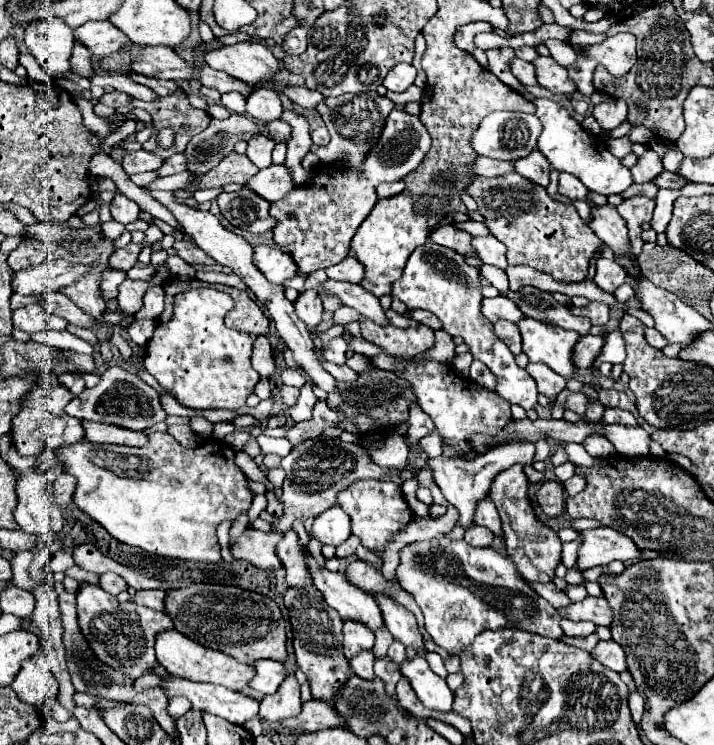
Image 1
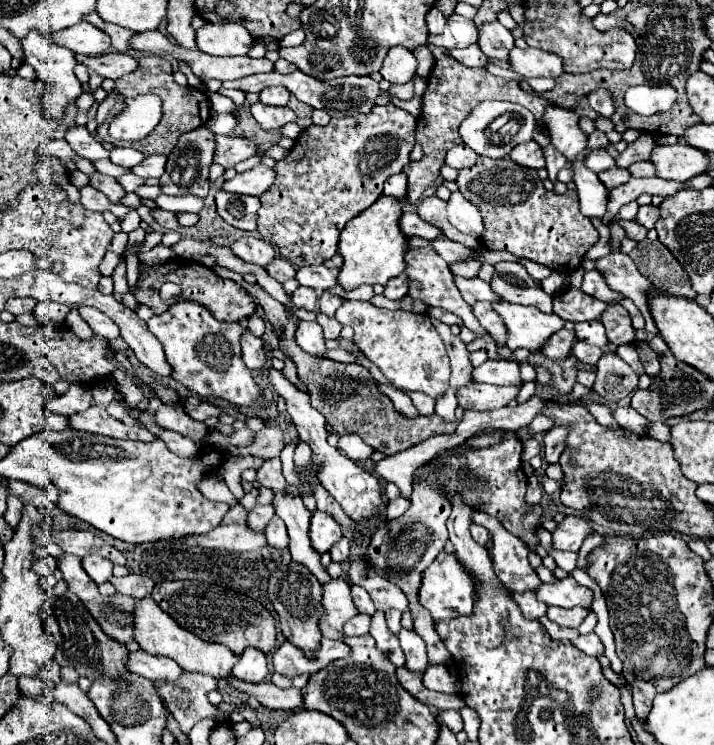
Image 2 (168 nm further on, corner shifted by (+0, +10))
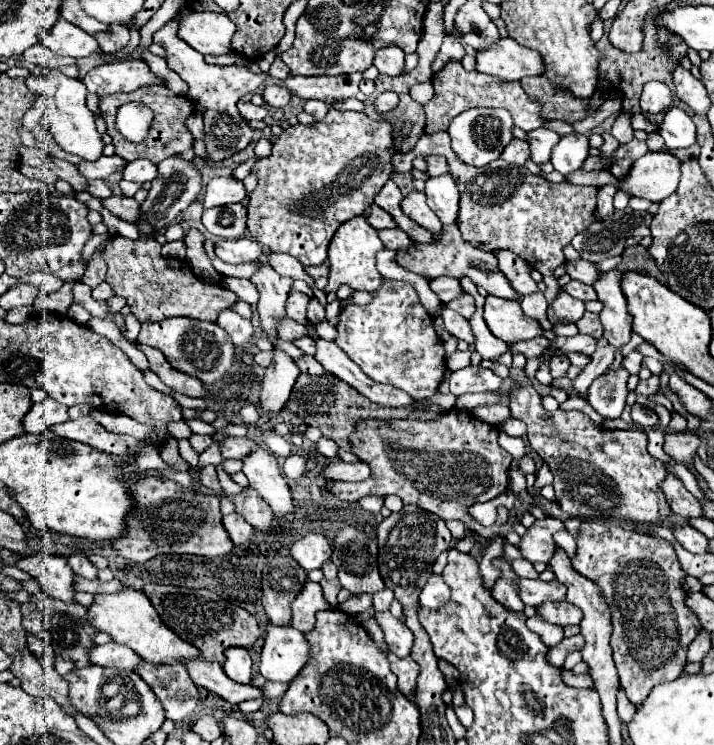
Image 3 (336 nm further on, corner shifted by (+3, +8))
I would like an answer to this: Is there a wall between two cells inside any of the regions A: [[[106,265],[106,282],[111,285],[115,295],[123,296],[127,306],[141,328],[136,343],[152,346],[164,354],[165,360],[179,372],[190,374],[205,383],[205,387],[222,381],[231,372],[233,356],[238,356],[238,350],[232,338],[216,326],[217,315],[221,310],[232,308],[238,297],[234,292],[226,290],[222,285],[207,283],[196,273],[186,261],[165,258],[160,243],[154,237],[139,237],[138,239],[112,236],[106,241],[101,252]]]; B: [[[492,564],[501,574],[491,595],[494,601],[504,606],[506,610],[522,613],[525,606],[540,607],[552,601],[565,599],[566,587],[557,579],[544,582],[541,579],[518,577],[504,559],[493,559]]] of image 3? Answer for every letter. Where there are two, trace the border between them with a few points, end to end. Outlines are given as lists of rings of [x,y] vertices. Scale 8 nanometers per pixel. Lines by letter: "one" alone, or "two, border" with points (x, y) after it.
A: two, border (215, 322), (186, 316), (174, 316), (141, 325)
B: two, border (518, 577), (515, 581), (517, 597), (525, 605)

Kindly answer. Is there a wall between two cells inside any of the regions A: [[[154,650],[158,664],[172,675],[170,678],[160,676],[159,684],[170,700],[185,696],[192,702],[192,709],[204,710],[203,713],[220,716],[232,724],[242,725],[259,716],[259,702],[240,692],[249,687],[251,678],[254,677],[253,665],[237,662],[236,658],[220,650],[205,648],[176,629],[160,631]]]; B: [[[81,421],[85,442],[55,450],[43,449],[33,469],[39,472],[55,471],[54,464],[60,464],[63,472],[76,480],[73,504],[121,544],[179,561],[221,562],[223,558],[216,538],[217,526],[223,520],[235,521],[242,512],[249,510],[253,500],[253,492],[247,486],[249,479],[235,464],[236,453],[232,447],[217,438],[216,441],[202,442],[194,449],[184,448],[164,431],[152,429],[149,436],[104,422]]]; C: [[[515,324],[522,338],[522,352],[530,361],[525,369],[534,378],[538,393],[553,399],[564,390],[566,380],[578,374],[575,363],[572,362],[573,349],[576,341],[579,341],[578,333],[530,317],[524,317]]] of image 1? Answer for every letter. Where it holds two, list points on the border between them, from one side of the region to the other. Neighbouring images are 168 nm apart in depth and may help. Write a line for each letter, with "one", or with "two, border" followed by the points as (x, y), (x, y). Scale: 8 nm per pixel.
A: two, border (172, 675), (193, 681), (223, 685), (239, 691)
B: two, border (150, 436), (146, 443), (140, 446), (85, 441)
C: two, border (530, 363), (535, 361), (545, 363), (553, 371), (566, 379)

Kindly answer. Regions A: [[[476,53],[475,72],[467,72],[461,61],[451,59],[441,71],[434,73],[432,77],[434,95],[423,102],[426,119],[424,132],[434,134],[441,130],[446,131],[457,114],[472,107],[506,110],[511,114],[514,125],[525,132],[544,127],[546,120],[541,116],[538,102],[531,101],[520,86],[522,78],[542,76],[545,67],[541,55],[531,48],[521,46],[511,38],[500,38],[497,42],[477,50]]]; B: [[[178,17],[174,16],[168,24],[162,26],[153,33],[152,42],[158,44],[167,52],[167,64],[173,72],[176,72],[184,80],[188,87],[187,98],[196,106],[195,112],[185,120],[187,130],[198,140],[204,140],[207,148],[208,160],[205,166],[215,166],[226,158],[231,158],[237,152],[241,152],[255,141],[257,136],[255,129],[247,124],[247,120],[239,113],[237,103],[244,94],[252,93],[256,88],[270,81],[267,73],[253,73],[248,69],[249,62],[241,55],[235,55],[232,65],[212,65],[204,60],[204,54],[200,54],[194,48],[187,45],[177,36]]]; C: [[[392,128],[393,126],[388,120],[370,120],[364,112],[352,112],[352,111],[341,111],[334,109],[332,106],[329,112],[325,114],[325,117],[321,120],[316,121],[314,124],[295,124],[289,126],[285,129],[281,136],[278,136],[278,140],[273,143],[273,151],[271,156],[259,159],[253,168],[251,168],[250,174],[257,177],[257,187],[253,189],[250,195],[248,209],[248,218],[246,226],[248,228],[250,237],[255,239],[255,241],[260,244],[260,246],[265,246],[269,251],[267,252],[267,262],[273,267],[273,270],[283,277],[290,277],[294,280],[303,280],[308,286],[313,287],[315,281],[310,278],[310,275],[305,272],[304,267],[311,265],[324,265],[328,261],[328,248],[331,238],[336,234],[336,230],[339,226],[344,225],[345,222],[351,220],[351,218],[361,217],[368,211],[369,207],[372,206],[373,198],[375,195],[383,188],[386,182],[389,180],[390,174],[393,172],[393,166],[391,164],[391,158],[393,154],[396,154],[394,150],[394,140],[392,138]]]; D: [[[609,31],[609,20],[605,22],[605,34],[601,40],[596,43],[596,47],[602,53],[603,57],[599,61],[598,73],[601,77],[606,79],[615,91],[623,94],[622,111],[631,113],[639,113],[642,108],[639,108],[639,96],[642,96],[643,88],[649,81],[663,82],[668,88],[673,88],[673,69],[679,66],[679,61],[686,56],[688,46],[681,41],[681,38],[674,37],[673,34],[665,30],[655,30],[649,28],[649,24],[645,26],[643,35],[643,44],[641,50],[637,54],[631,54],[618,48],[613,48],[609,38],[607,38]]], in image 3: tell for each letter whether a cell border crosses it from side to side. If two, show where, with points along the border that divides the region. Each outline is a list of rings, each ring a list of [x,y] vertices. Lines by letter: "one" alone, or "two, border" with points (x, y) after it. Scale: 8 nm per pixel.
A: two, border (476, 71), (486, 73), (496, 81), (519, 82)
B: two, border (196, 109), (201, 112), (203, 122), (201, 134), (204, 139)
C: two, border (269, 250), (290, 253), (303, 267)
D: one

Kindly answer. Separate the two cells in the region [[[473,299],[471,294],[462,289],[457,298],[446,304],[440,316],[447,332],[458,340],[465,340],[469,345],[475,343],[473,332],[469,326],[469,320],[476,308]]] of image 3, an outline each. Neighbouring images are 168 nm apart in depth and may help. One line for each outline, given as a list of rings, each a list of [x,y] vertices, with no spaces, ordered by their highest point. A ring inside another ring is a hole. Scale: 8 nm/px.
[[[464,289],[460,291],[457,295],[457,298],[450,300],[446,304],[446,307],[451,310],[455,310],[458,314],[461,314],[461,317],[465,317],[468,321],[472,317],[472,314],[475,313],[476,304],[474,303],[473,296],[466,292]]]
[[[445,306],[440,317],[441,321],[445,324],[445,329],[453,337],[458,338],[458,340],[465,340],[469,345],[475,343],[469,321],[465,317],[461,317],[461,314]]]

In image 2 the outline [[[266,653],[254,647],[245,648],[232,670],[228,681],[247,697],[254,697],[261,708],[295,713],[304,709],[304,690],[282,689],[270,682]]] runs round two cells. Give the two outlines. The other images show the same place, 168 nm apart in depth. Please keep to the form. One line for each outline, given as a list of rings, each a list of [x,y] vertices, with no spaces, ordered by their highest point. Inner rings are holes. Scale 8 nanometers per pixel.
[[[254,647],[245,648],[232,670],[233,677],[251,684],[269,681],[270,670],[268,670],[266,655],[265,652]]]
[[[229,677],[228,681],[233,688],[247,697],[256,698],[262,709],[284,710],[292,713],[304,709],[304,690],[293,687],[282,689],[270,681],[251,684],[239,681],[236,677]]]

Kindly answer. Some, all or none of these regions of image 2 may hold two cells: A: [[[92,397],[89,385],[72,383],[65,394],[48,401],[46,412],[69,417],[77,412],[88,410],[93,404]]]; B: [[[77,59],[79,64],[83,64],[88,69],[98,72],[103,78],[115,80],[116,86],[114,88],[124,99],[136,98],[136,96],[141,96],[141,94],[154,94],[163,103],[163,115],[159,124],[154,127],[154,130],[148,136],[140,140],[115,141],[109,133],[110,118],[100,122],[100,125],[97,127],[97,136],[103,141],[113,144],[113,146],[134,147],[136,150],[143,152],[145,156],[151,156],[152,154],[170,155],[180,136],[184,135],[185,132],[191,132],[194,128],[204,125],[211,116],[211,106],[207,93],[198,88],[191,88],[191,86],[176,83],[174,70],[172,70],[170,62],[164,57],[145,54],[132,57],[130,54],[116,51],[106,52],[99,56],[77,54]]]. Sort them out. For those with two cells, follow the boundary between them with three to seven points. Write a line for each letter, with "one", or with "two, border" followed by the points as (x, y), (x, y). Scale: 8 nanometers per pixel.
A: one
B: two, border (138, 56), (138, 67), (115, 80)

